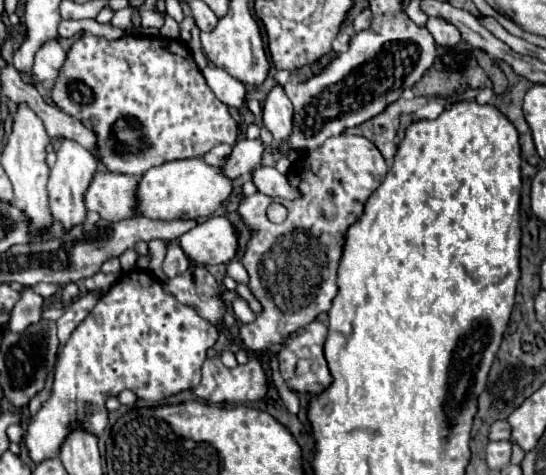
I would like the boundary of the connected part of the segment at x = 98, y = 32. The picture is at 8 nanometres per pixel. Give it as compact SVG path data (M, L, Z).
M87 19L87 31L91 31L92 35L108 40L116 40L123 36L122 30L109 24L100 24L95 19Z

